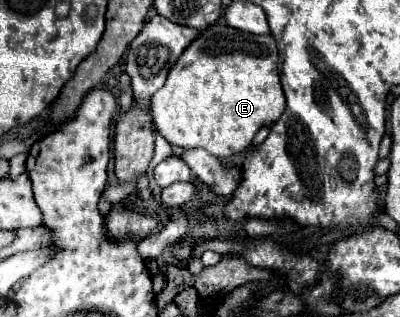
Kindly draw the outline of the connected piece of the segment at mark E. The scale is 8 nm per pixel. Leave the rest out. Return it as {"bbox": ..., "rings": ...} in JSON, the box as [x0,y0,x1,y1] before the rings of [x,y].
{"bbox":[152,22,286,158],"rings":[[[224,22],[200,32],[200,36],[184,50],[178,62],[168,74],[168,82],[152,96],[152,120],[156,130],[172,144],[180,148],[204,148],[216,158],[226,158],[246,150],[260,126],[272,124],[284,112],[286,98],[278,72],[278,46],[272,36],[256,36]]]}

